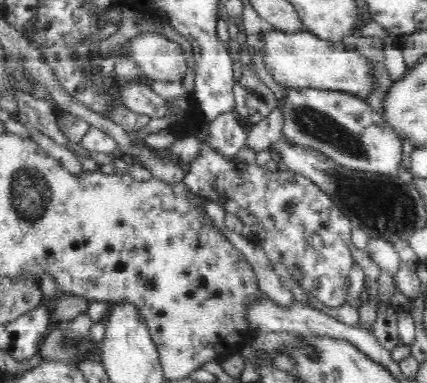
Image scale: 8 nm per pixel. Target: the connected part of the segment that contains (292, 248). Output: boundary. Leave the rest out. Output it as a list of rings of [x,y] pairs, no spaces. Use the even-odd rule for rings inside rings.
[[[203,122],[195,131],[201,141],[201,153],[190,163],[182,182],[206,201],[220,202],[226,213],[237,215],[245,233],[262,245],[267,258],[284,263],[287,271],[298,279],[298,285],[308,289],[320,302],[332,308],[346,304],[350,287],[348,274],[355,264],[350,254],[353,225],[349,217],[301,173],[284,168],[272,172],[266,166],[247,165],[237,158],[224,158],[214,152],[207,144],[208,130],[209,122]]]

